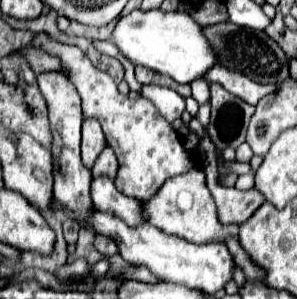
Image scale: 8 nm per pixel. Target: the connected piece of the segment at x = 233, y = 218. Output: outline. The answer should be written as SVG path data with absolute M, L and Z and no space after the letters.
M210 102L199 107L196 119L204 125L204 135L200 141L200 147L205 151L204 171L209 191L213 193L213 199L217 203L217 213L223 223L243 223L247 217L255 213L257 207L265 201L261 197L261 191L257 187L251 187L247 191L239 191L235 187L225 187L218 182L218 166L216 147L211 141L207 128L210 122Z

